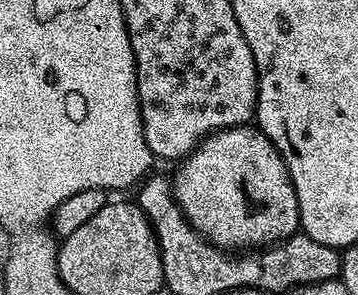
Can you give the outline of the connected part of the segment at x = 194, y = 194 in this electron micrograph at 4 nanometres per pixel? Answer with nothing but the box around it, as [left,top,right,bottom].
[171,126,301,253]

